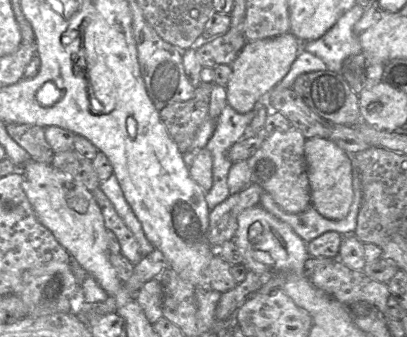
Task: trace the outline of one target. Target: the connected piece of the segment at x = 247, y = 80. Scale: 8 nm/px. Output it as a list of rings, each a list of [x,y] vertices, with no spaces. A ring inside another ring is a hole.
[[[291,32],[247,42],[231,64],[232,73],[226,84],[227,104],[240,114],[253,110],[258,100],[286,76],[301,49],[302,43]]]

